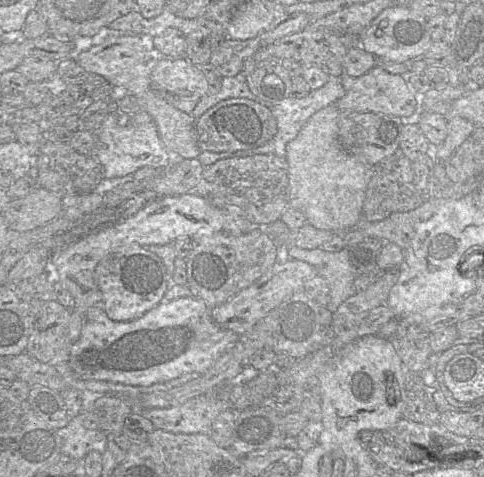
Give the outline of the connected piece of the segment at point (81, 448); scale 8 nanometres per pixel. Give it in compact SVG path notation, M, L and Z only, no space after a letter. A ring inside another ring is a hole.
M82 412L71 418L68 424L55 430L60 437L61 453L77 460L82 460L90 451L104 453L107 450L107 433L103 430L90 430L83 425Z

